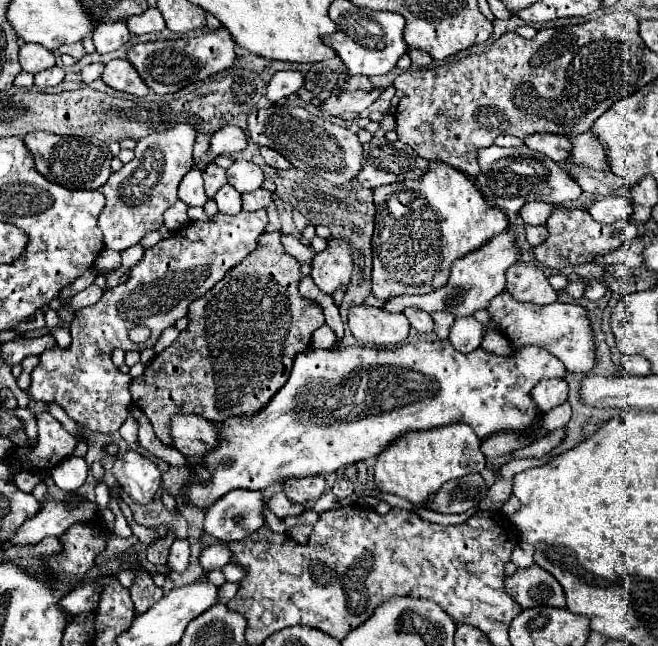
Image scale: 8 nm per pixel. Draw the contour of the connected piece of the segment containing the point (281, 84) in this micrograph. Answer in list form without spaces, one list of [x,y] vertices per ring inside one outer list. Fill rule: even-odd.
[[[294,70],[276,72],[266,86],[266,98],[270,102],[278,102],[282,98],[288,98],[302,86],[304,86],[304,76],[300,72],[294,72]]]

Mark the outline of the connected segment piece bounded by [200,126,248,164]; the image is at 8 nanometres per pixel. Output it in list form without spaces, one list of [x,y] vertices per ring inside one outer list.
[[[224,126],[220,128],[212,140],[210,140],[210,148],[206,150],[206,154],[200,158],[200,162],[210,164],[216,160],[216,156],[220,154],[232,154],[232,152],[240,152],[248,146],[248,138],[244,134],[242,128],[238,126]]]

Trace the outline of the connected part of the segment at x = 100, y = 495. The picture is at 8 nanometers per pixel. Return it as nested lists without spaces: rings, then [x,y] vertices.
[[[98,482],[94,490],[96,490],[96,506],[108,508],[108,502],[110,502],[110,488],[108,488],[104,482]]]

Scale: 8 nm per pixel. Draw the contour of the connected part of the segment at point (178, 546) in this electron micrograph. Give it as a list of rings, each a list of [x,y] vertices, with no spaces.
[[[176,540],[172,544],[170,556],[168,556],[170,570],[184,572],[188,568],[188,558],[190,558],[190,542],[188,540]]]

